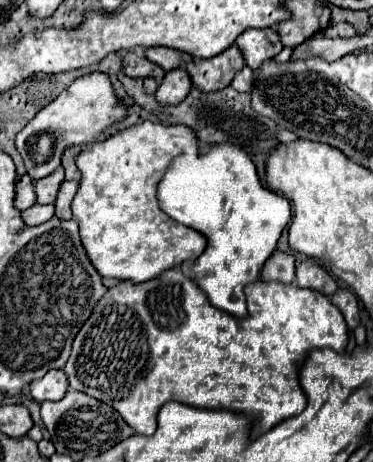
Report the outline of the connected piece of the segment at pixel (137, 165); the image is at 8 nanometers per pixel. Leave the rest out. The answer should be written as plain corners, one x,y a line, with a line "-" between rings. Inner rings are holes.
144,121
140,125
128,127
114,137
108,137
98,143
84,145
82,153
76,159
78,169
82,171
78,193
72,201
74,219
80,225
80,237
88,257
94,267
100,269
102,277
130,279
130,281
150,281
160,273
202,255
206,249
206,237
192,227
176,223
168,217
158,205
158,183
162,181
166,169
174,161
174,157
184,153
186,145
196,145
198,137
190,127
184,125
162,125

